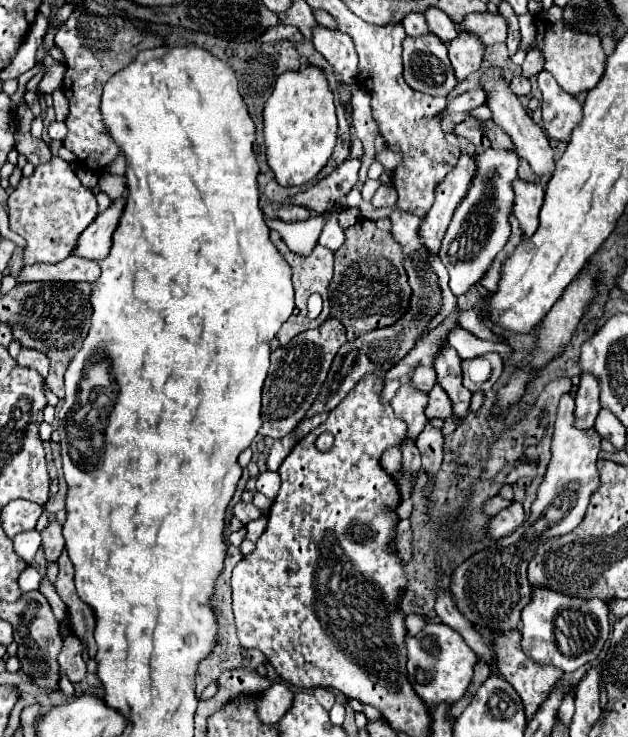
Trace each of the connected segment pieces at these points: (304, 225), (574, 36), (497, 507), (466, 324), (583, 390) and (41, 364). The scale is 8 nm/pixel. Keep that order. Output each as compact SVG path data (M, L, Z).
M310 217L308 221L298 221L298 223L284 223L280 219L266 219L268 229L278 231L284 243L290 247L290 251L298 255L310 255L314 245L318 243L320 231L326 223L326 217Z
M548 15L542 21L542 25L544 25L544 31L536 35L536 47L544 57L544 69L550 71L558 81L558 85L570 95L578 95L582 91L594 89L606 69L606 55L600 45L600 37L572 31L562 23L562 19L554 15Z
M494 497L494 499L490 499L490 501L484 505L484 511L486 511L488 515L496 515L496 513L500 513L502 509L506 509L506 505L510 507L510 505L512 505L512 501L514 501L514 499L502 499L502 497Z
M470 309L470 311L462 311L462 313L460 313L460 317L458 317L456 321L460 323L460 327L462 327L462 329L466 329L466 331L470 331L470 329L472 329L472 333L474 333L474 335L478 335L478 337L482 337L482 339L498 341L498 337L496 337L494 333L488 333L488 329L484 329L484 325L480 325L478 315L476 315L476 311L474 311L474 309Z
M580 373L580 385L576 393L576 427L592 429L596 413L600 411L600 385L592 373Z
M22 347L22 351L18 353L16 361L18 361L20 365L24 365L24 367L32 367L32 369L36 369L42 377L48 375L48 365L50 365L50 361L48 361L46 353L42 353L42 351L34 351L34 349L26 349L26 347Z

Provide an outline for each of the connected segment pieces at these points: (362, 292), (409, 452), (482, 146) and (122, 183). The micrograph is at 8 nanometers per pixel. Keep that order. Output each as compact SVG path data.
M360 219L356 225L346 229L346 241L334 253L334 277L328 285L328 297L330 297L330 317L336 317L346 327L348 341L354 341L356 337L372 329L394 325L408 311L412 289L408 285L402 261L404 261L402 247L392 239L390 233L382 233L374 221Z
M406 439L404 445L400 447L400 451L402 451L402 457L404 457L404 469L408 469L408 473L414 471L418 475L422 463L420 463L420 451L416 449L414 439Z
M468 119L468 121L460 123L460 125L454 129L454 133L456 133L456 135L460 135L460 137L466 137L468 141L472 141L472 143L476 145L477 153L481 153L490 147L490 141L484 135L482 123L480 123L480 121L476 121L476 119Z
M104 171L100 175L98 185L102 187L104 193L110 195L110 199L118 199L118 197L122 197L126 193L126 177L124 175L112 175L112 173Z

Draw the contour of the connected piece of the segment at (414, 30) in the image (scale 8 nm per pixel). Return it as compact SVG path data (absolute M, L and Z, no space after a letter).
M408 13L408 17L404 17L402 25L404 25L406 35L410 35L410 37L420 37L420 35L428 35L430 33L428 23L426 23L422 13Z

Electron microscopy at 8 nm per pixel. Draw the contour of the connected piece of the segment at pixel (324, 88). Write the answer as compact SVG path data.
M318 67L284 73L278 77L270 99L264 105L266 161L282 187L300 187L312 181L328 163L336 145L336 107L328 81Z

